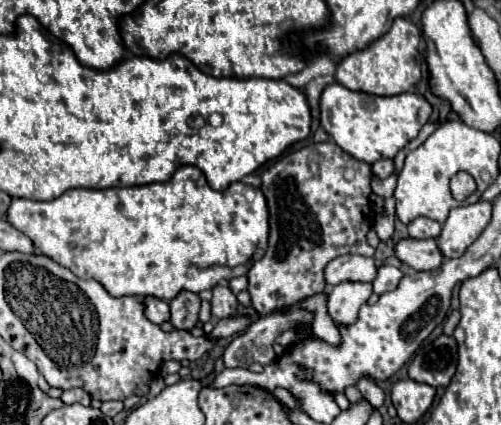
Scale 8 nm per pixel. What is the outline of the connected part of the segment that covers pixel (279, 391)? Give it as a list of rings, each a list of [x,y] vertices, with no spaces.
[[[275,388],[275,390],[273,390],[273,396],[275,396],[285,408],[297,408],[297,406],[299,406],[299,402],[297,402],[287,390],[283,390],[283,388]]]

